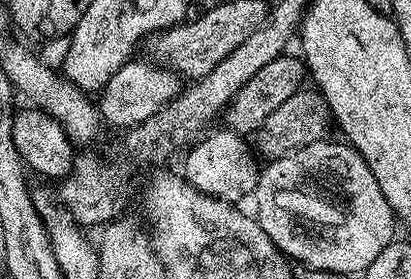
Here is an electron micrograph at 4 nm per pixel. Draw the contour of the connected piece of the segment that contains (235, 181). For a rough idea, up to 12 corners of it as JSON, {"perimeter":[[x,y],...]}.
{"perimeter":[[233,129],[183,154],[182,176],[207,197],[240,203],[256,187],[257,154]]}

